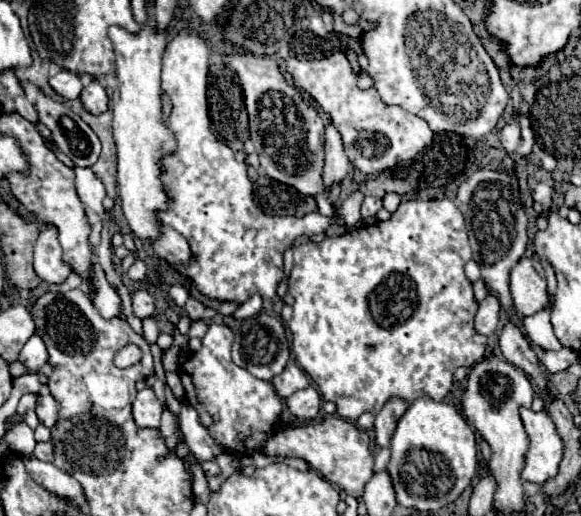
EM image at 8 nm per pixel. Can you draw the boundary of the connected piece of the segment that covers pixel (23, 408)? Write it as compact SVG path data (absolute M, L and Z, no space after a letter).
M23 394L21 400L19 400L19 406L17 406L17 416L21 418L27 410L33 410L35 408L35 394Z

